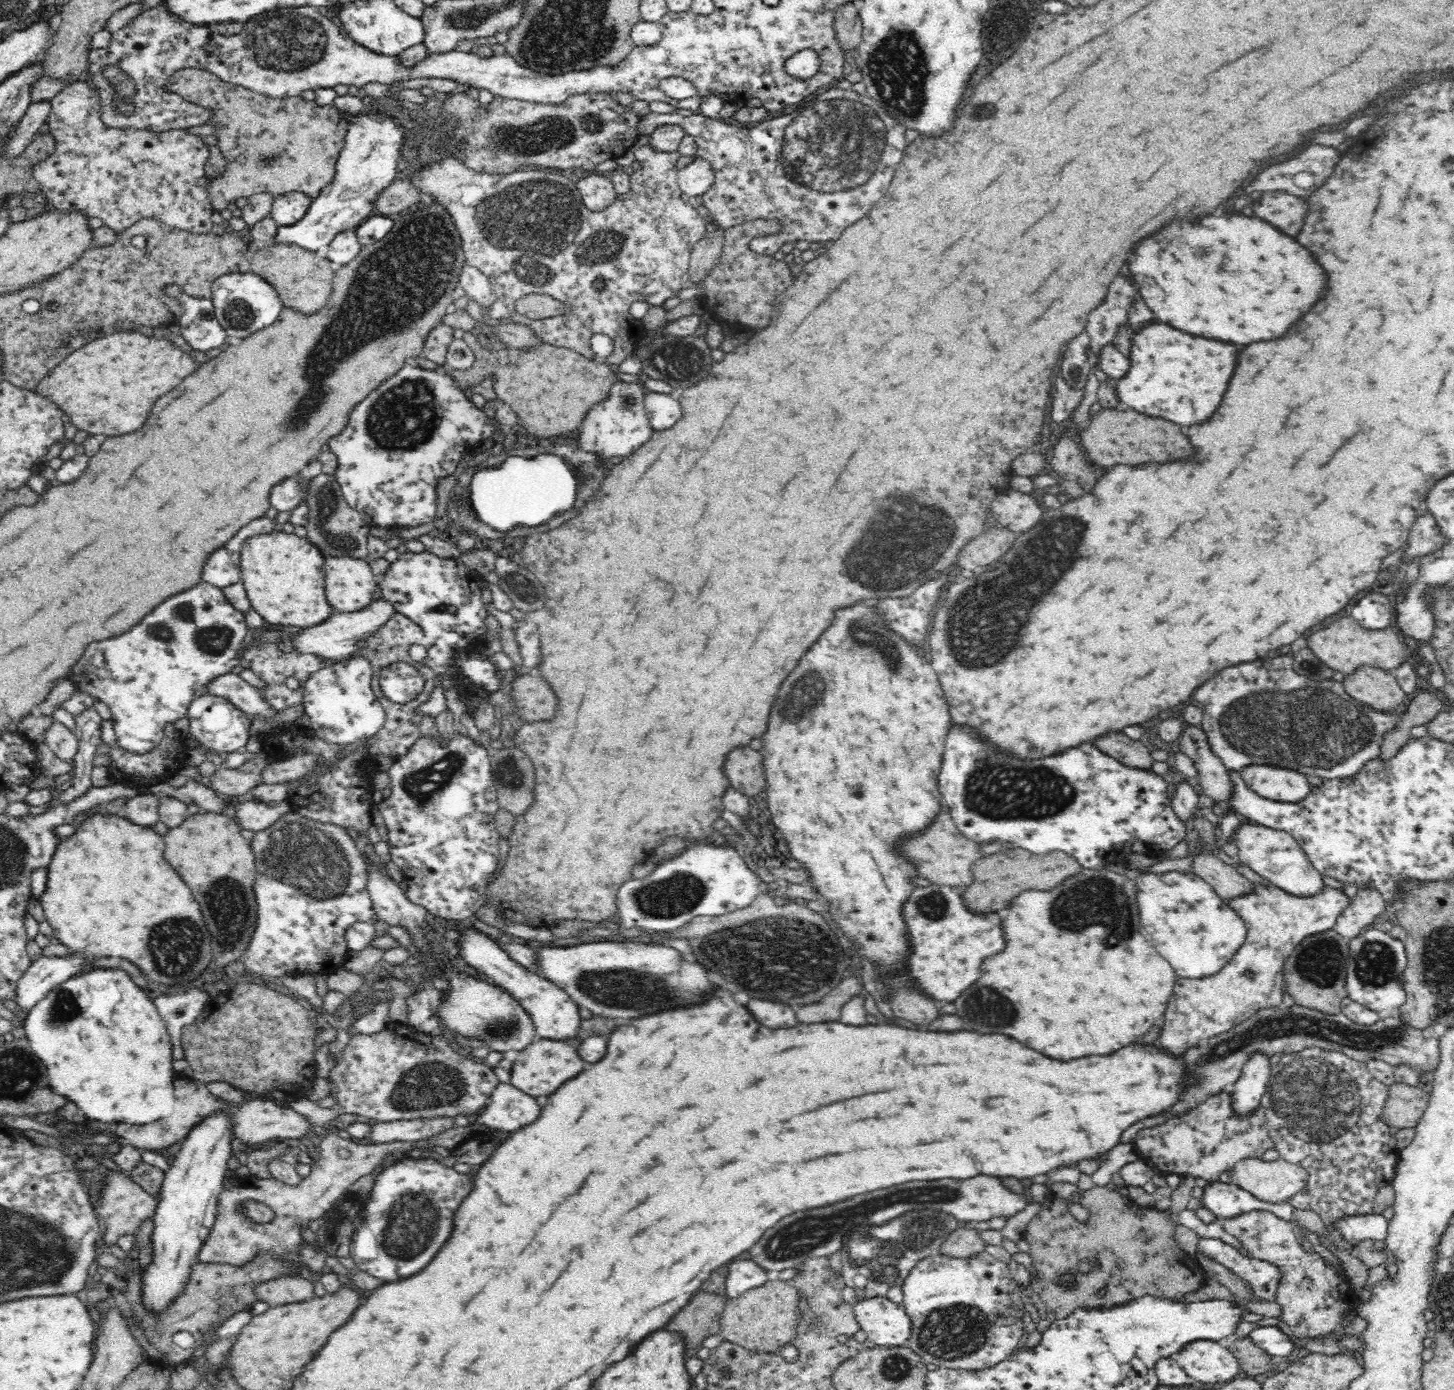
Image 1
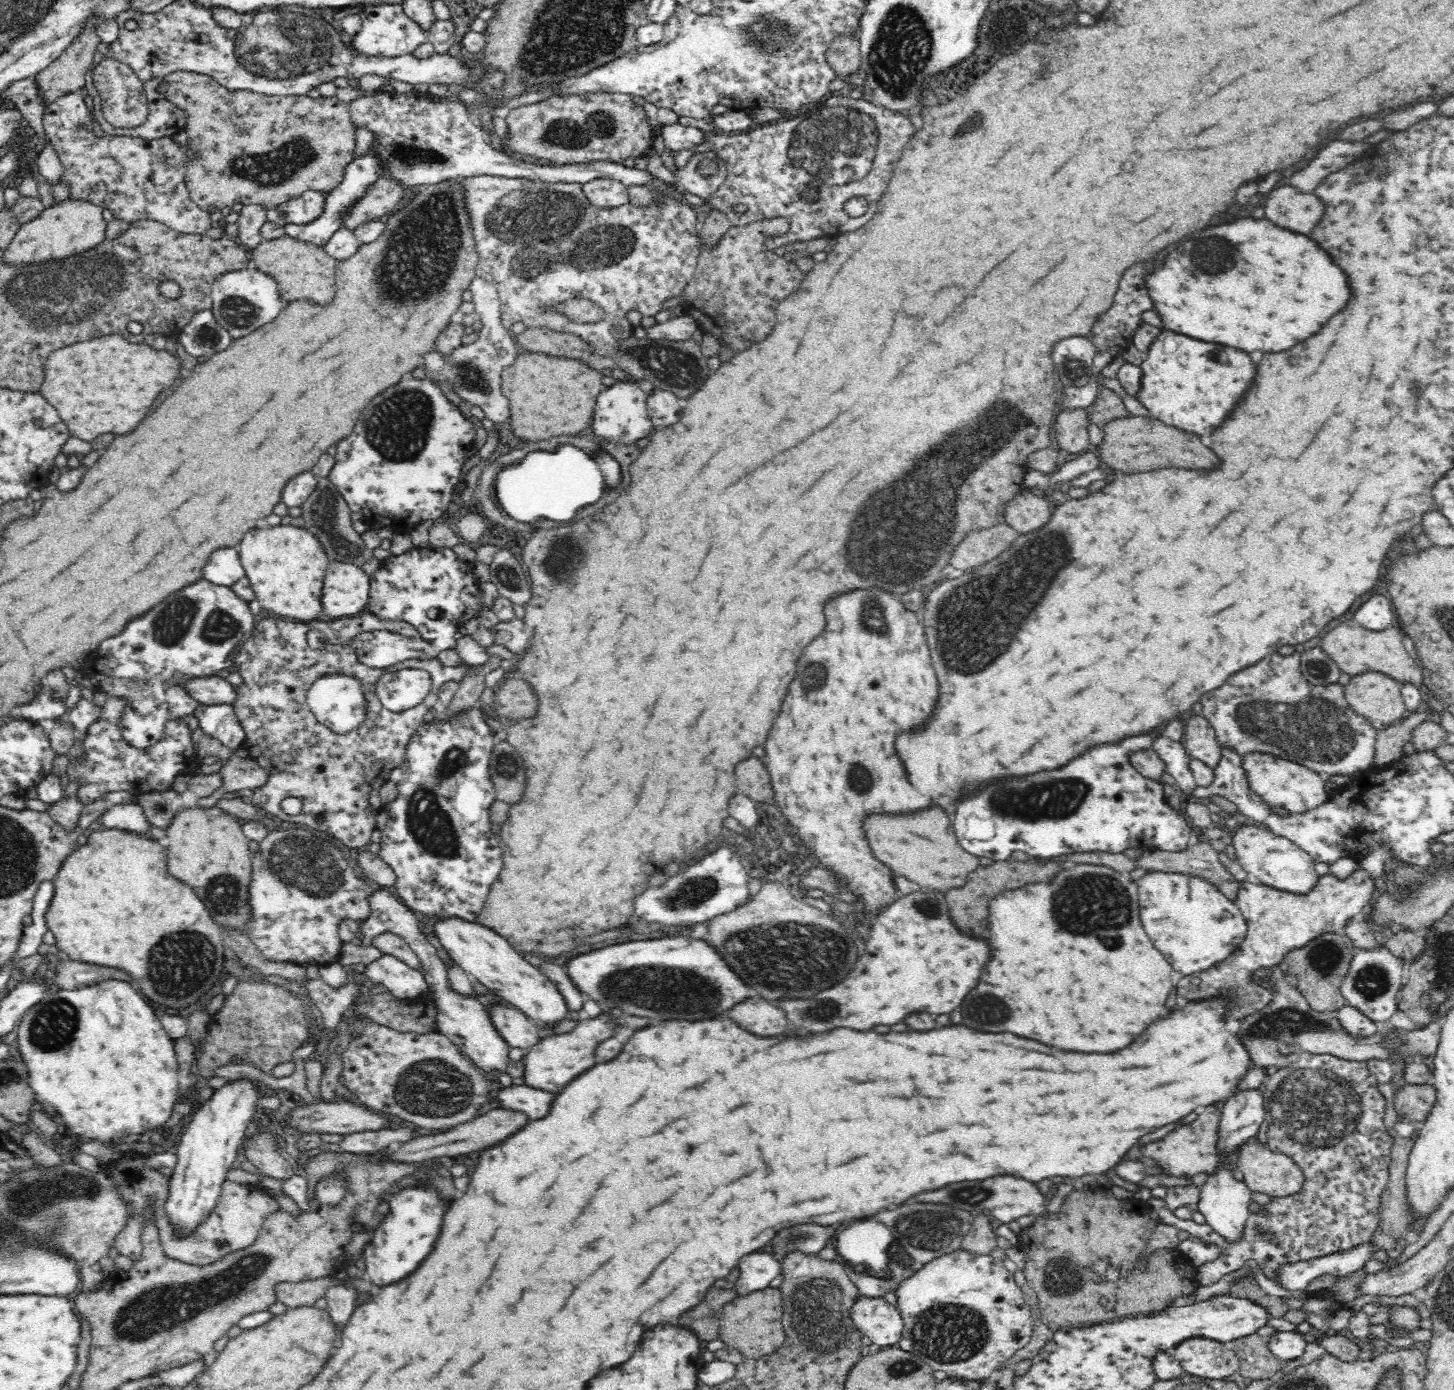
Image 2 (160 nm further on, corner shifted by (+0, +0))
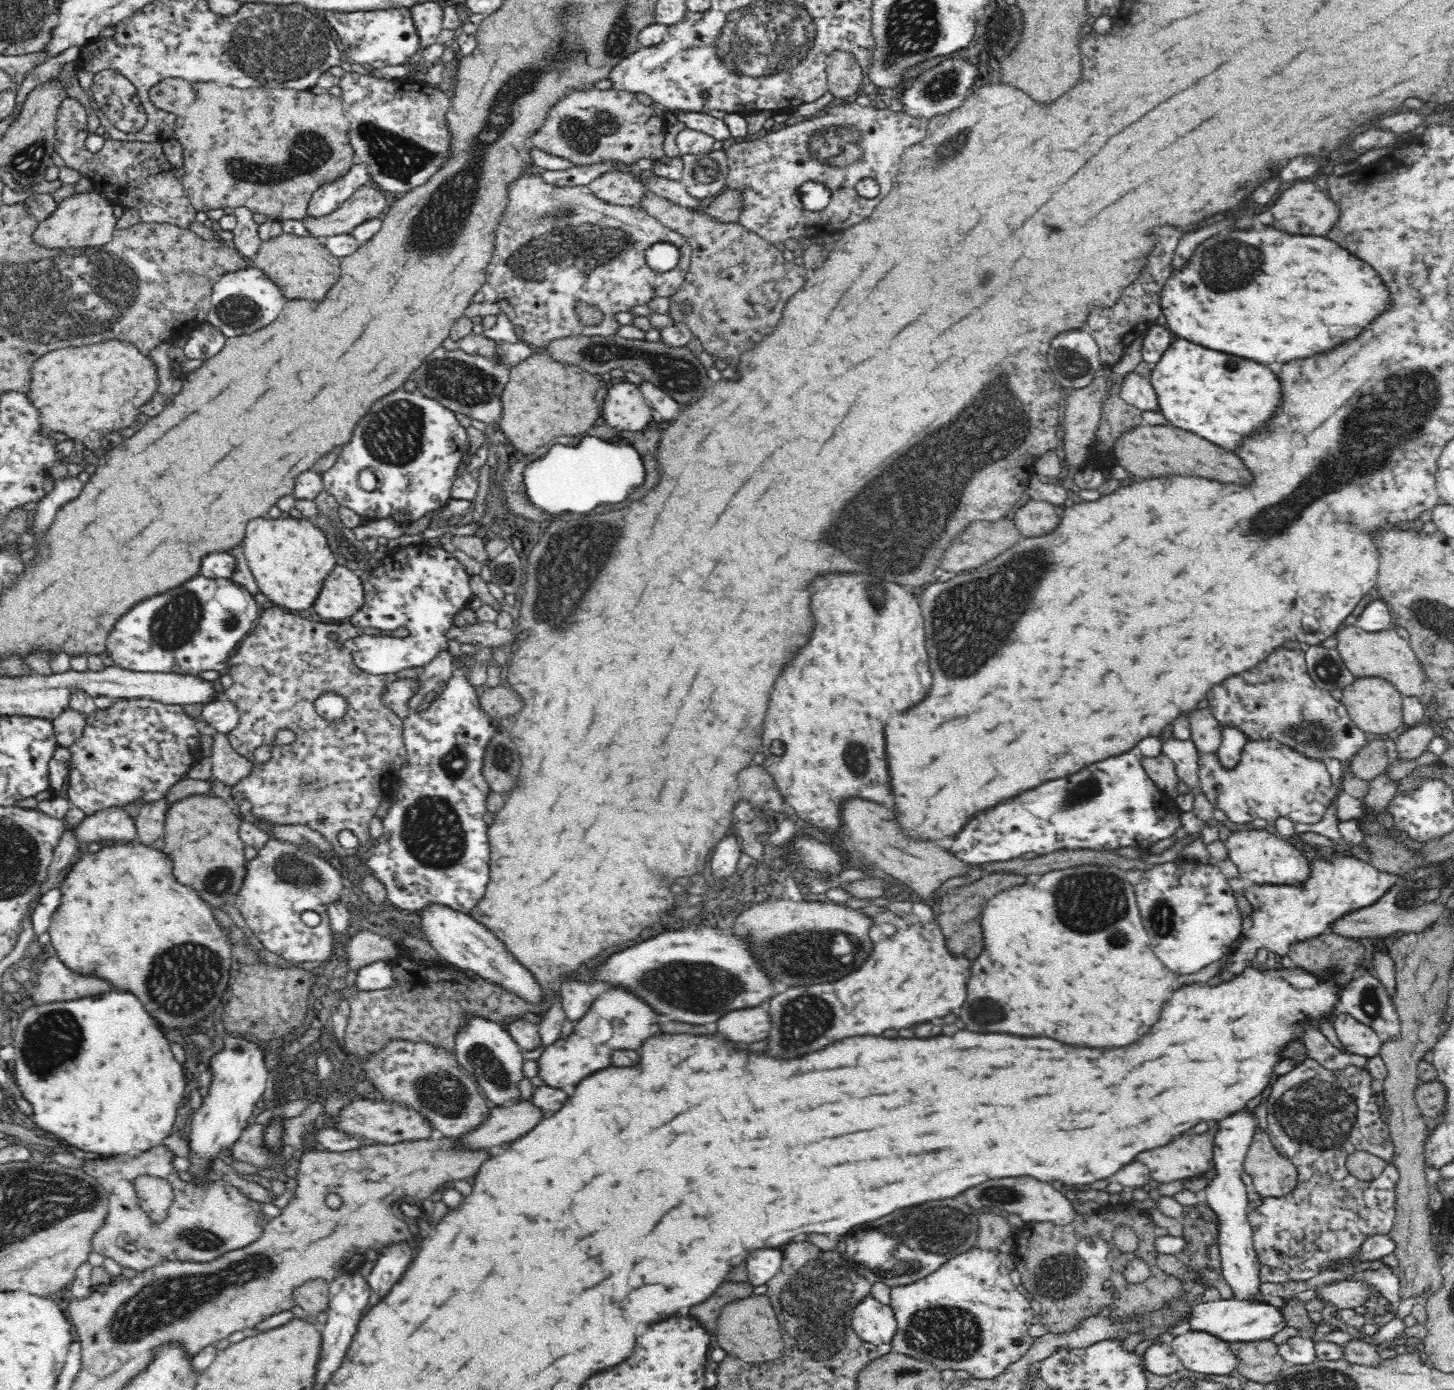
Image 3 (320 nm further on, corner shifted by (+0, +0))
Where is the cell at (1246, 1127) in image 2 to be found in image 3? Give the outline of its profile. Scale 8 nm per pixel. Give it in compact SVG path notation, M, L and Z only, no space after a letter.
M1252 1108L1236 1110L1234 1114L1220 1120L1220 1130L1213 1144L1214 1178L1204 1190L1205 1205L1215 1214L1217 1224L1217 1241L1221 1256L1219 1270L1232 1288L1233 1297L1244 1300L1260 1295L1259 1284L1262 1283L1259 1279L1260 1261L1253 1247L1253 1230L1248 1220L1250 1189L1240 1178L1247 1150L1259 1129L1258 1116Z

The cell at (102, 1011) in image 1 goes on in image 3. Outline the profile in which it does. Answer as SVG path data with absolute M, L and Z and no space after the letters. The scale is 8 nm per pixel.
M110 990L100 998L86 996L78 1000L56 999L39 1005L31 1003L29 1009L19 1013L12 1035L16 1054L11 1064L13 1085L32 1104L34 1121L55 1140L104 1158L151 1149L161 1144L174 1129L178 1102L187 1099L191 1084L182 1080L187 1078L184 1067L176 1062L156 1020L132 992Z

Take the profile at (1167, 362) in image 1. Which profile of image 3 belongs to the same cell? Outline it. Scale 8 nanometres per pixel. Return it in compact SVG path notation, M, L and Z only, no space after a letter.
M1178 338L1176 346L1153 367L1150 379L1162 414L1174 426L1194 430L1218 446L1236 446L1236 438L1244 430L1252 430L1256 422L1264 422L1272 402L1276 402L1276 376L1268 366L1194 344L1186 338Z

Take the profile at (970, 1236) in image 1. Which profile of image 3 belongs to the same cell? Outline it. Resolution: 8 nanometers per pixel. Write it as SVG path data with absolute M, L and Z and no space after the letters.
M997 1212L977 1213L978 1230L975 1246L989 1252L1001 1249L1003 1241L1008 1235L1014 1235L1006 1218Z

